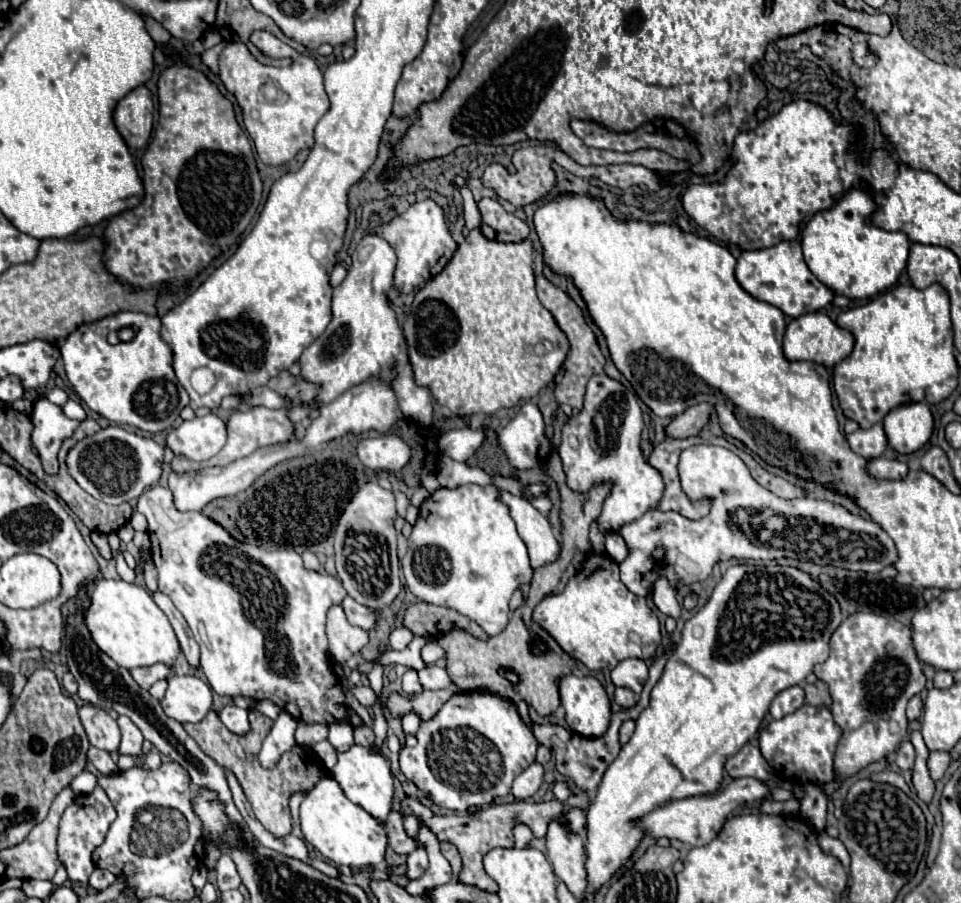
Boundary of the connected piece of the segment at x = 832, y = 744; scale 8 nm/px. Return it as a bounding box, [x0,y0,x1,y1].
[758,704,842,786]

